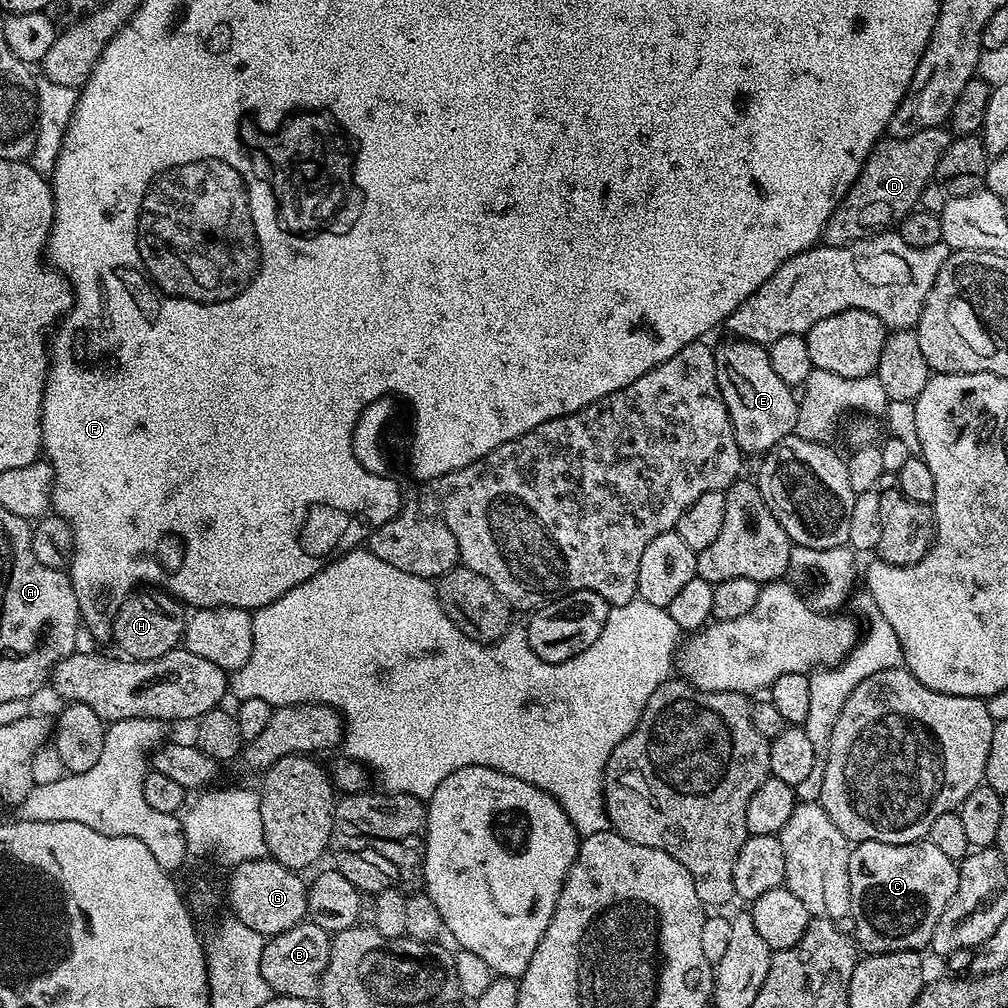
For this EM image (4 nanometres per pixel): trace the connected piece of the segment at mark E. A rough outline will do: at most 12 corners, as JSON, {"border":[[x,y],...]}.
{"border":[[715,345],[718,390],[741,453],[793,435],[798,396],[767,347]]}

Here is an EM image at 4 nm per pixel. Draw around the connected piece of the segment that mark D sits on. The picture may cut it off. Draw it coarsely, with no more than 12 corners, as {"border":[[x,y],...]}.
{"border":[[953,133],[881,138],[824,227],[837,248],[895,229]]}

